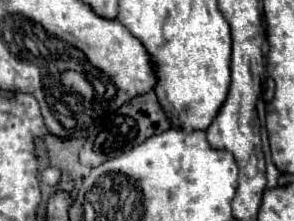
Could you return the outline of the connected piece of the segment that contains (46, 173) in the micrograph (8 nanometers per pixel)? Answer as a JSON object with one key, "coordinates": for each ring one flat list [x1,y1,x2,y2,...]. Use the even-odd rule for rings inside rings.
{"coordinates":[[45,168,41,170,41,180,47,184,47,186,57,186,61,182,61,170,59,168]]}

